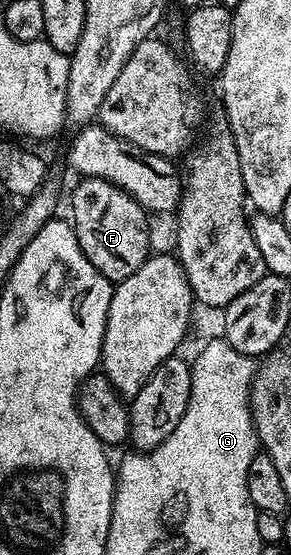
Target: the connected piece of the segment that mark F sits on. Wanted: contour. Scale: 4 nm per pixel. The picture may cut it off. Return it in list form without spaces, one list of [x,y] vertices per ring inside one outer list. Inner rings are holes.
[[[83,177],[78,182],[71,195],[69,219],[85,257],[89,257],[93,266],[112,281],[137,273],[149,257],[147,246],[151,243],[151,235],[147,232],[148,212],[129,193],[125,193],[125,189],[109,181]]]

